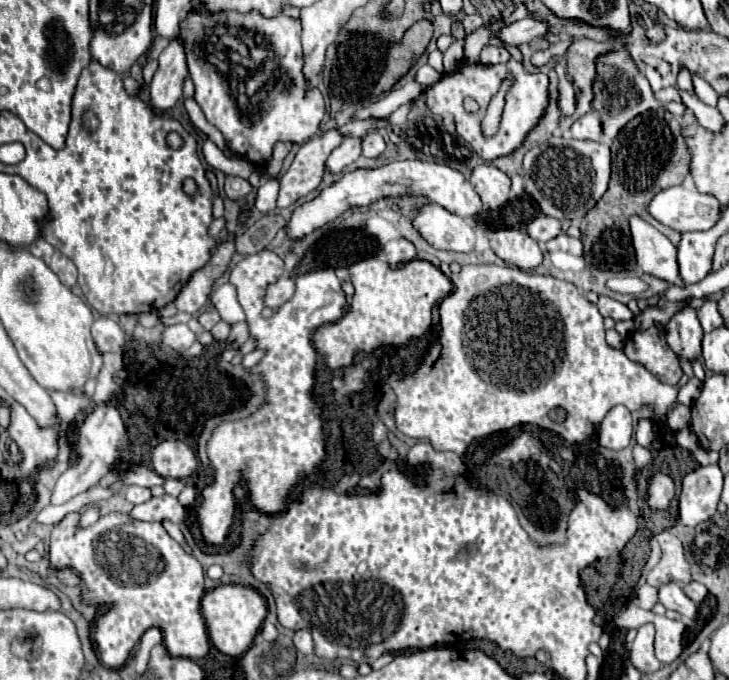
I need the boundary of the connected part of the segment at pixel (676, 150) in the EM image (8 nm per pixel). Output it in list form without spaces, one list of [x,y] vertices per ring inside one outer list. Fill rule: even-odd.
[[[649,110],[633,118],[613,140],[611,146],[613,170],[605,196],[587,212],[581,222],[583,258],[587,266],[599,270],[635,270],[635,250],[629,234],[629,216],[639,214],[645,220],[653,220],[647,214],[649,200],[663,188],[677,186],[689,174],[689,150],[681,134],[679,120],[667,110]]]

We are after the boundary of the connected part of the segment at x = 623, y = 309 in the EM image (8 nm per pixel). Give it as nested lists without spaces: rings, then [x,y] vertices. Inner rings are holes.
[[[599,296],[597,308],[599,308],[599,312],[601,312],[603,318],[613,318],[615,322],[619,322],[619,320],[633,320],[631,310],[625,304],[621,304],[621,302],[613,300],[613,298]]]

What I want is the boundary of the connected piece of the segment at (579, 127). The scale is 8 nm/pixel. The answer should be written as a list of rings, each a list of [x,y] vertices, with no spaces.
[[[587,112],[585,116],[577,118],[571,126],[571,134],[577,140],[595,140],[595,142],[599,142],[603,134],[601,134],[601,122],[599,122],[597,112]]]

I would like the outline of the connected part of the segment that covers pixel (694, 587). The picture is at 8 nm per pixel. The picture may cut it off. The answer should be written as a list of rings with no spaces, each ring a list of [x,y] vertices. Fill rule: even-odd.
[[[689,582],[689,584],[685,584],[685,586],[683,586],[683,592],[685,592],[695,604],[701,604],[701,602],[705,600],[705,596],[707,596],[707,588],[705,588],[703,584],[699,584],[699,582]]]

